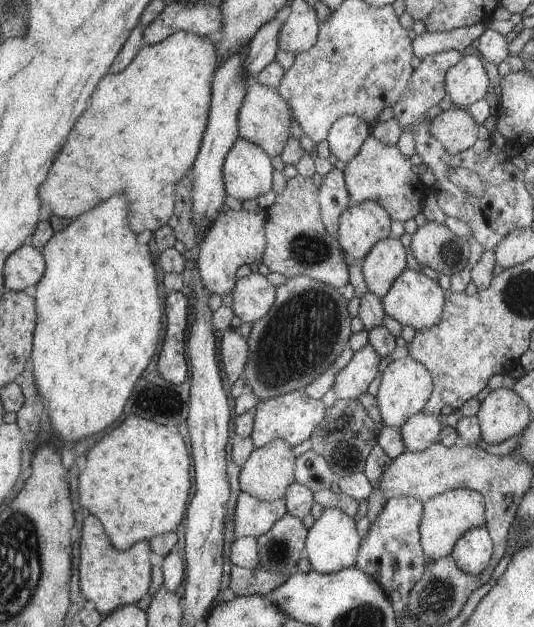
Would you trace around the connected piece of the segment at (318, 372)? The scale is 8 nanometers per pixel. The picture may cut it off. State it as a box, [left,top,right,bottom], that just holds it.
[243,275,352,401]

